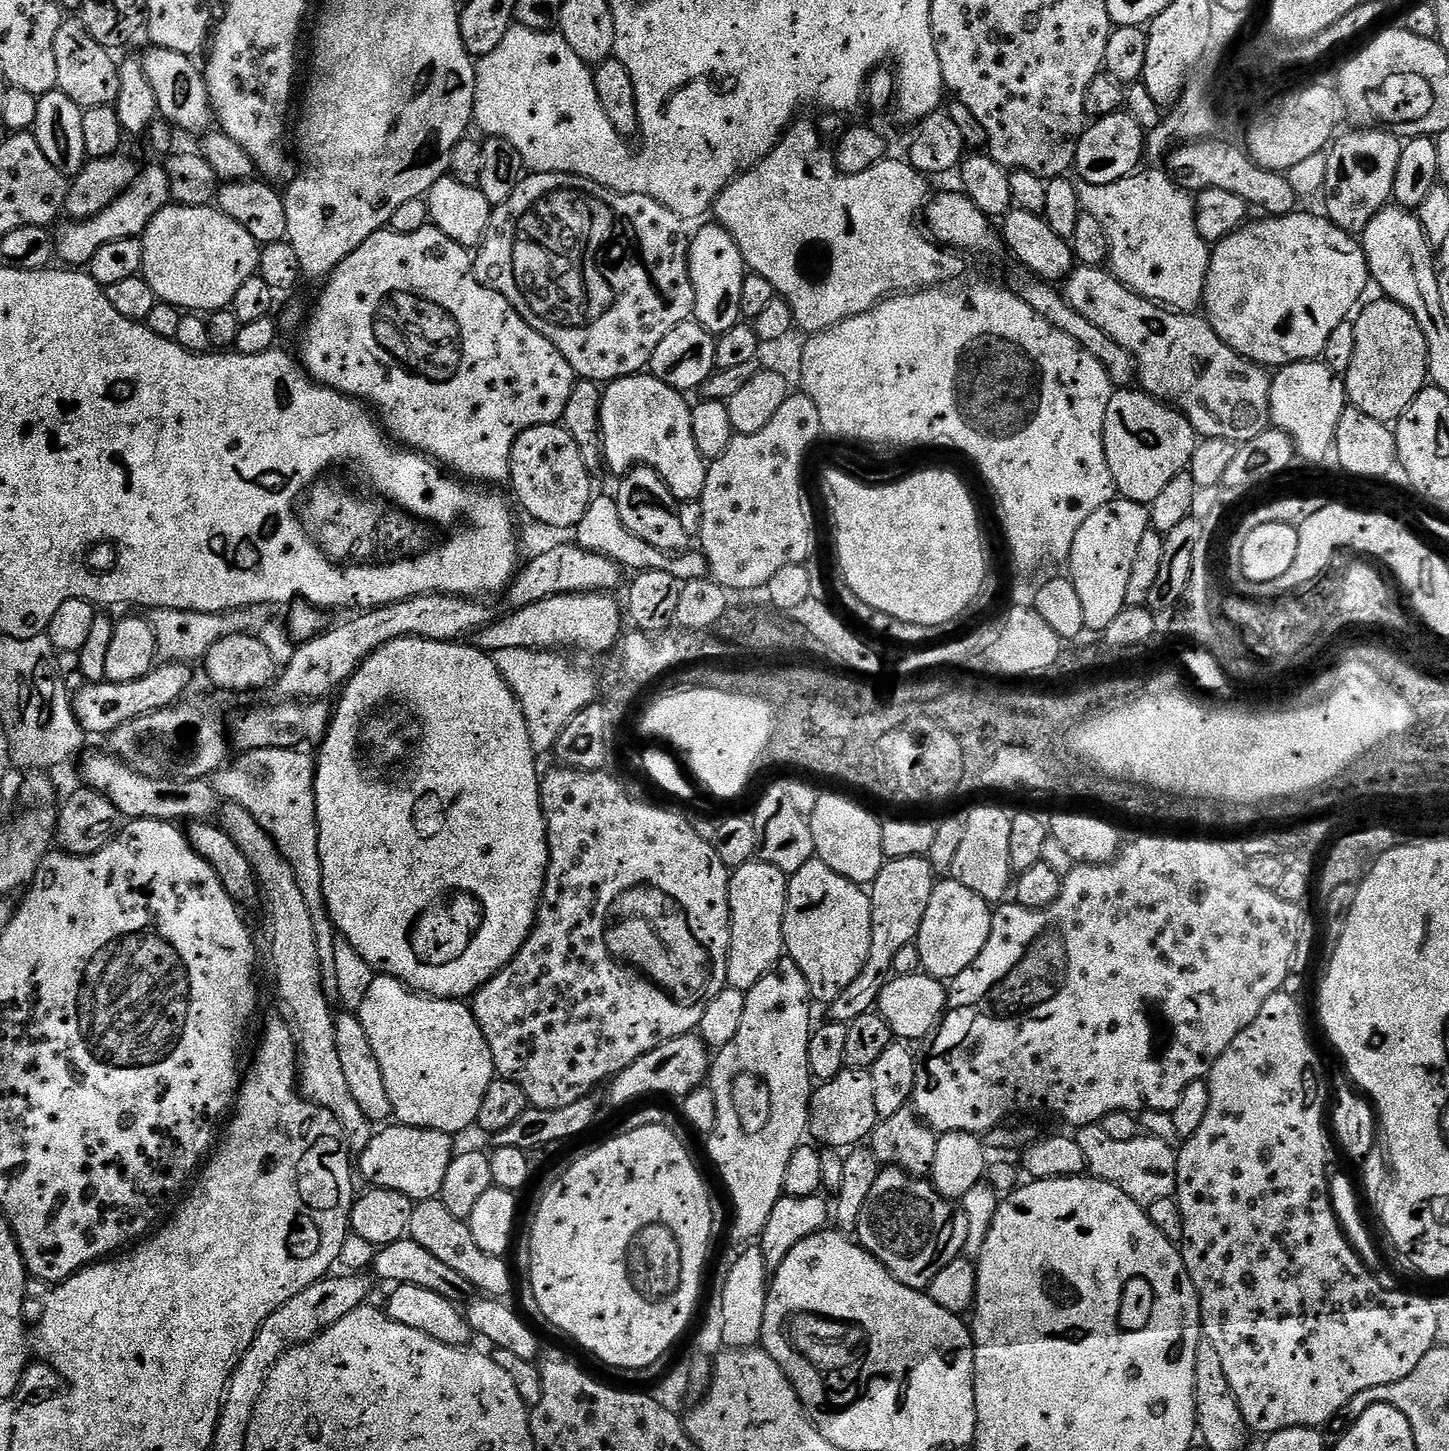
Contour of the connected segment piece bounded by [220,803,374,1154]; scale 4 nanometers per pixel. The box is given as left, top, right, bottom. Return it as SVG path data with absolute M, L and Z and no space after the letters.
M229 803L223 809L220 819L222 827L230 838L246 854L246 858L252 863L252 871L256 873L261 885L266 892L266 900L272 903L272 964L276 967L276 988L280 991L280 1000L288 1007L291 1023L298 1037L298 1076L302 1081L303 1093L312 1103L319 1108L330 1110L338 1118L338 1122L344 1128L344 1135L348 1138L348 1147L353 1153L363 1154L368 1149L374 1135L373 1121L362 1110L362 1106L354 1100L354 1094L350 1090L350 1082L346 1080L346 1073L342 1070L342 1057L338 1054L338 1038L336 1037L336 1016L334 1004L328 1000L322 984L322 965L318 956L317 935L314 934L313 919L310 918L310 909L306 906L302 890L298 888L298 880L290 862L279 852L279 846L272 840L266 829L255 821L250 813L236 803Z

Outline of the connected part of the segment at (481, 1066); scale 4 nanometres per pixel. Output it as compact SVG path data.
M376 974L370 990L358 1009L358 1015L374 1046L378 1066L382 1066L382 1078L386 1082L386 1094L390 1094L393 1117L408 1128L429 1128L435 1132L457 1134L476 1124L482 1110L482 1098L497 1079L494 1058L490 1046L478 1026L475 1014L467 1003L458 1000L439 1000L412 991L407 984L393 976Z

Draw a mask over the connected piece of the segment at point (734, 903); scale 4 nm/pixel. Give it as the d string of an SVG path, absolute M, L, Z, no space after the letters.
M744 864L729 875L730 946L728 947L727 987L747 994L785 955L784 915L788 901L789 877L769 864Z

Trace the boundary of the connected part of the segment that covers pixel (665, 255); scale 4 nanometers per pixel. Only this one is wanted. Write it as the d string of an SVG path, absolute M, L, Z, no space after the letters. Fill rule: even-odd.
M534 172L525 175L524 181L506 198L506 202L495 205L492 217L488 223L488 229L483 240L480 241L474 252L474 267L478 282L498 294L502 294L522 314L522 318L538 334L542 334L558 349L562 358L570 362L570 366L576 371L581 380L594 380L597 382L611 382L621 380L627 376L643 373L651 365L654 350L658 350L658 342L674 330L674 326L689 323L694 316L694 286L690 282L690 266L688 265L688 246L690 232L687 232L685 221L678 214L674 214L662 202L658 202L652 196L642 194L626 194L621 196L618 192L611 192L609 188L598 186L598 182L589 180L587 176L569 176L563 172ZM568 192L568 244L540 244L540 236L536 228L544 232L548 228L548 220L542 213L536 212L536 208L548 208L552 204L552 196L560 196Z

